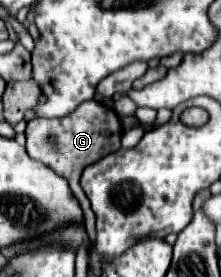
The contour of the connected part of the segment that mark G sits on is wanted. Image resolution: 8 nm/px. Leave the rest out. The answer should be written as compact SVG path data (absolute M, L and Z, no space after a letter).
M96 100L80 104L68 118L34 118L28 122L26 128L26 152L30 158L44 162L48 168L52 168L58 176L64 176L70 184L72 194L80 202L84 210L84 226L94 242L94 212L90 208L90 202L80 186L80 176L82 170L106 154L112 154L114 150L120 148L120 138L122 138L122 124L120 118L112 108L106 108L98 104Z

